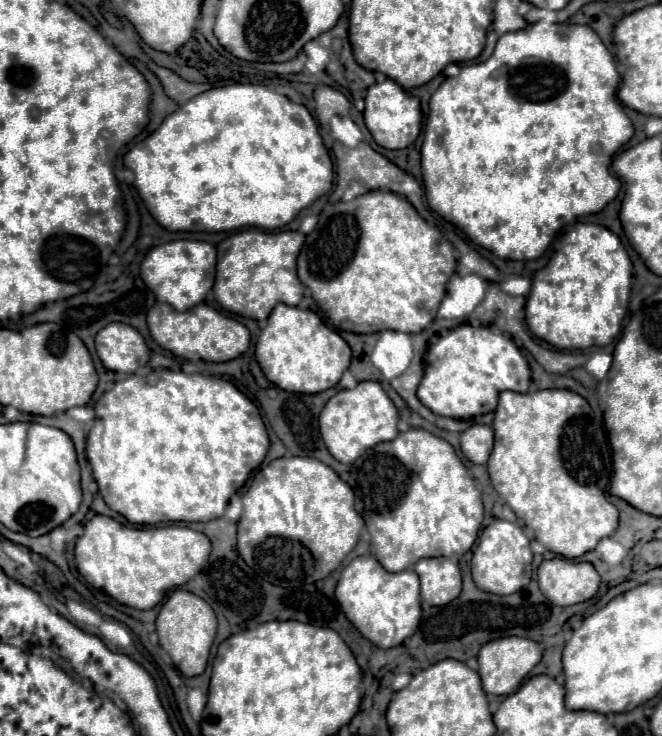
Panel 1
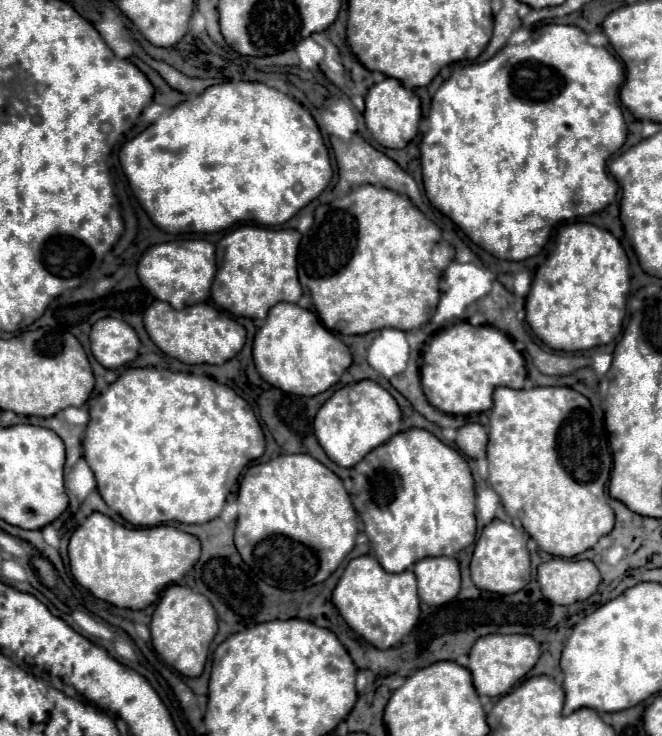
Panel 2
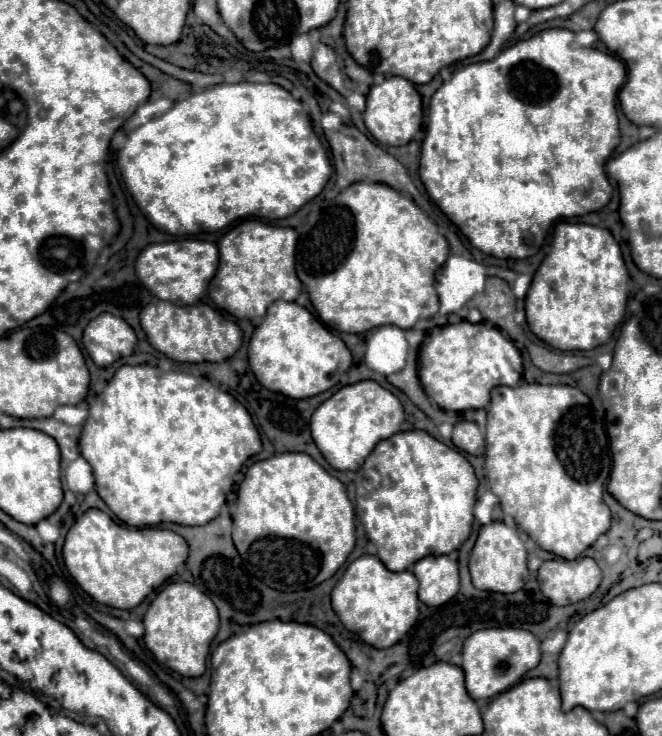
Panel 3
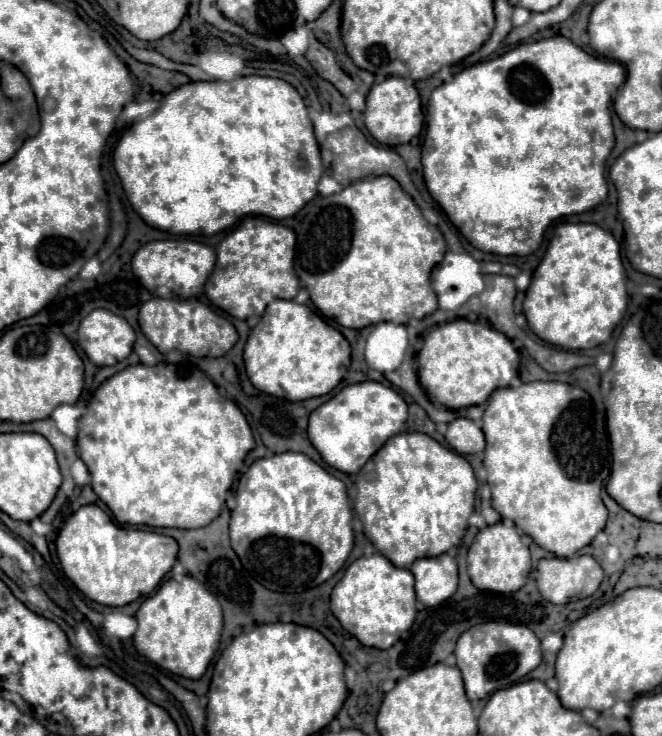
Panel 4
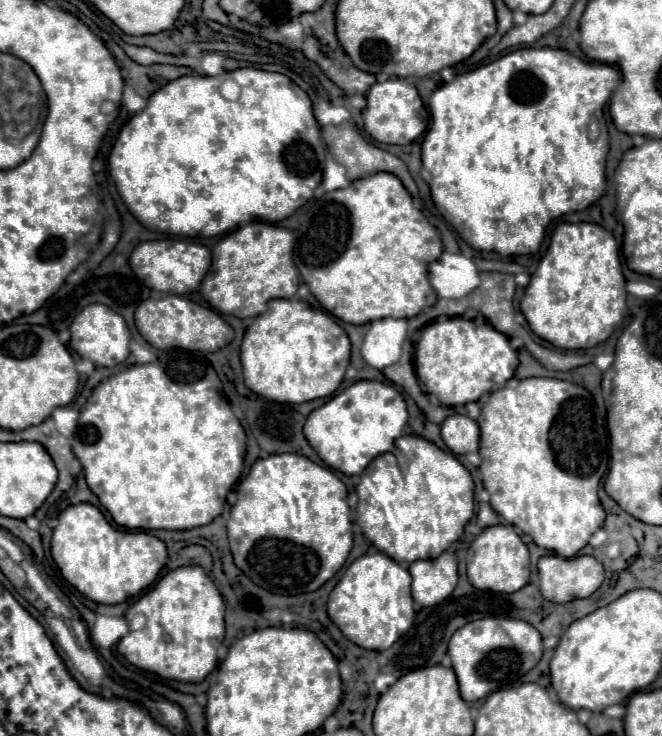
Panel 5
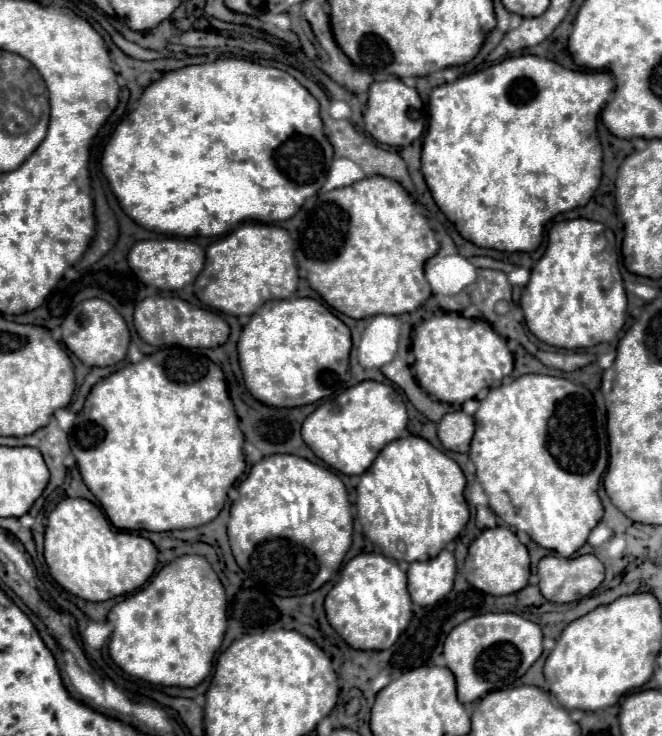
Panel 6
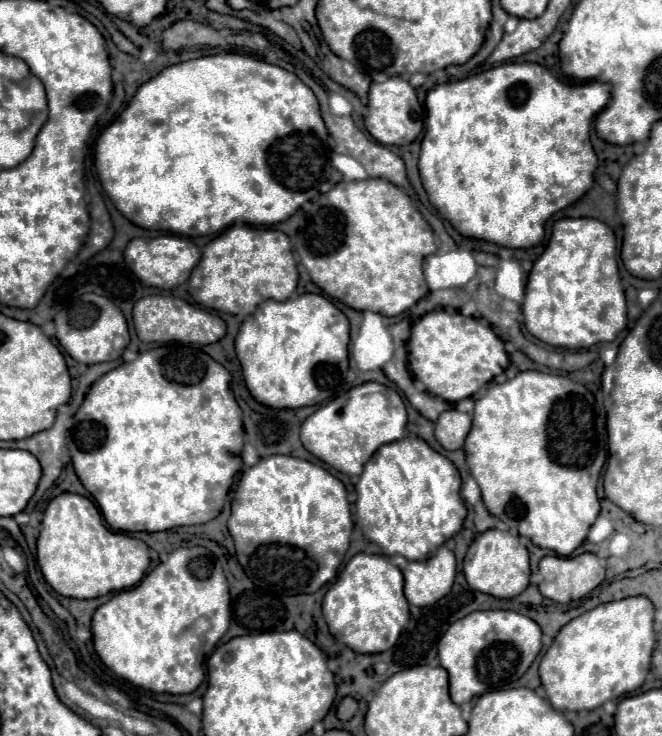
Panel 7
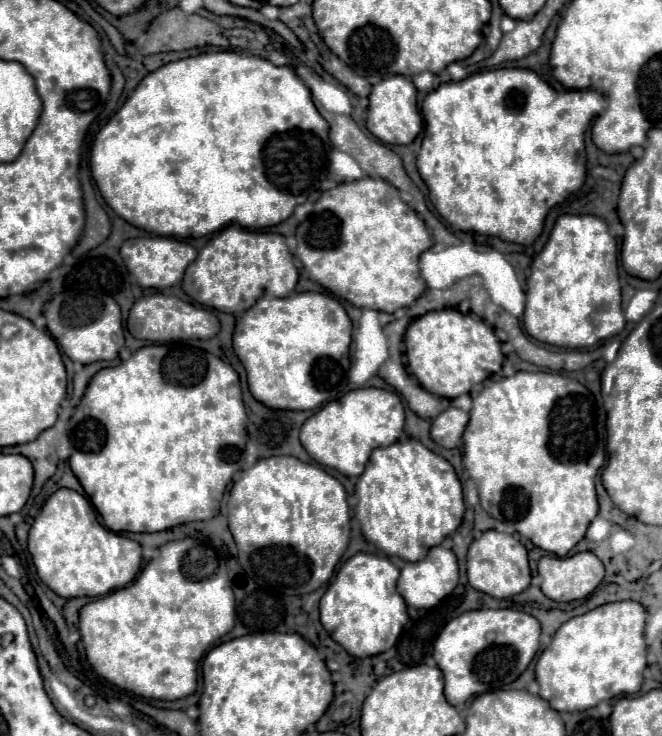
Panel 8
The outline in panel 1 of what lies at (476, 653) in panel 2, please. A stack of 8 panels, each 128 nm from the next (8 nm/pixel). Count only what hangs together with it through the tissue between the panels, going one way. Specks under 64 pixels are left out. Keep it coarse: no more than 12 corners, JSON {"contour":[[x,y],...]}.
{"contour":[[508,636],[478,652],[486,694],[518,690],[540,662],[534,640]]}

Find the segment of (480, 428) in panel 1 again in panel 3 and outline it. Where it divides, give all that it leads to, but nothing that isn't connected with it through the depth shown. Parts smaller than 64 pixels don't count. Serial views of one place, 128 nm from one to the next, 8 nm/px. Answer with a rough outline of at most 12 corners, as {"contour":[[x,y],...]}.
{"contour":[[458,422],[452,442],[458,450],[484,454],[484,434],[474,422]]}

